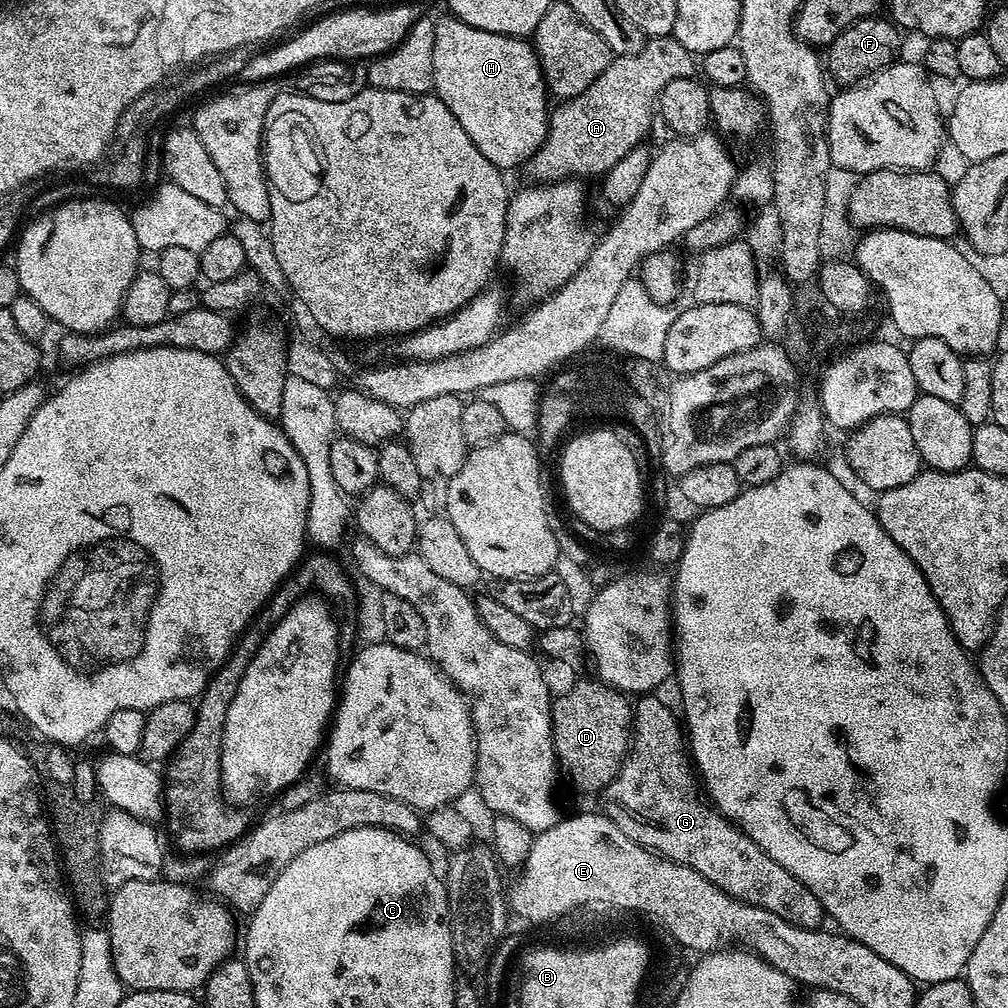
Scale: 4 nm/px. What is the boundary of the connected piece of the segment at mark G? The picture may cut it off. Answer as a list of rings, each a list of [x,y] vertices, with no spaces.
[[[644,694],[637,699],[640,701],[635,701],[630,747],[618,774],[599,797],[604,815],[611,818],[622,834],[649,852],[698,870],[702,878],[714,882],[714,886],[743,904],[770,910],[770,914],[778,914],[799,928],[819,929],[826,913],[818,898],[702,795],[686,747],[685,729],[677,713],[675,716],[658,697]]]

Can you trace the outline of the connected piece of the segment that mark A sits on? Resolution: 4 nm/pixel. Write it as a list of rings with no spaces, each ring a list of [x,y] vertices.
[[[672,35],[651,37],[648,43],[642,46],[642,50],[638,50],[638,54],[613,55],[606,70],[602,70],[602,74],[598,74],[598,78],[594,78],[594,82],[590,82],[590,86],[582,90],[582,94],[559,101],[551,109],[548,117],[548,136],[544,145],[528,159],[527,179],[532,182],[555,182],[569,178],[585,178],[584,176],[603,177],[617,162],[626,158],[630,150],[645,143],[644,135],[652,124],[652,116],[654,120],[654,113],[657,111],[656,100],[662,94],[662,86],[666,86],[666,82],[674,82],[674,78],[696,76],[697,72],[698,64],[692,53]]]

